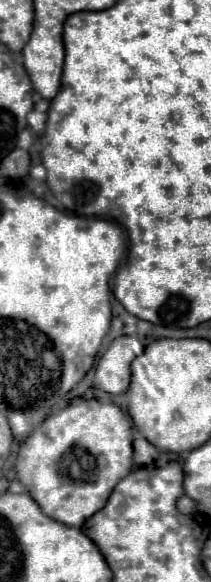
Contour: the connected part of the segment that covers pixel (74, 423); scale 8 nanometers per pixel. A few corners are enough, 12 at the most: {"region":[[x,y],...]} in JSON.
{"region":[[70,403],[20,445],[42,511],[82,527],[132,469],[114,403]]}

